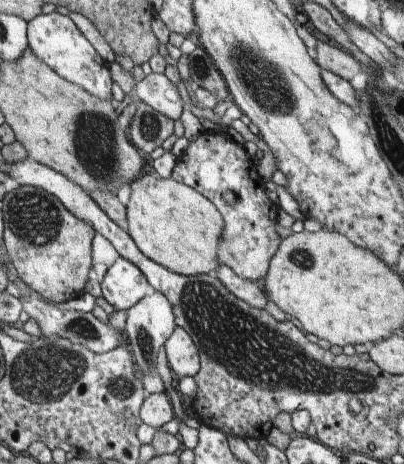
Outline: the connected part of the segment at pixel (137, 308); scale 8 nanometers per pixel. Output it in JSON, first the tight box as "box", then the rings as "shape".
{"box":[124,290,174,394],"shape":[[[152,290],[146,294],[136,305],[133,305],[126,313],[126,325],[124,336],[126,337],[126,343],[133,353],[134,363],[138,366],[139,375],[142,376],[142,386],[146,387],[146,393],[155,394],[162,391],[168,391],[168,385],[162,382],[162,379],[156,371],[156,359],[158,359],[158,353],[160,353],[160,347],[165,345],[165,341],[170,337],[170,334],[174,331],[174,319],[172,304],[168,301],[168,298],[159,291]]]}

